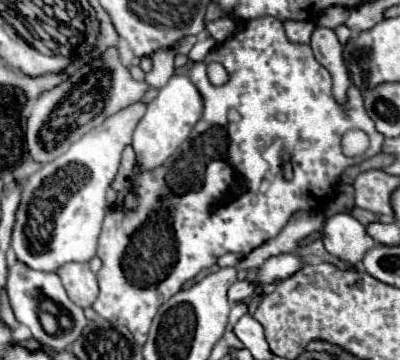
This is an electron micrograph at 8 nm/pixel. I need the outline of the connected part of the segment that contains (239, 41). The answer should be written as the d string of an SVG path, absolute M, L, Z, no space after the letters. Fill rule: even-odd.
M271 16L249 20L233 38L209 52L205 60L195 62L187 76L205 100L201 120L165 164L153 170L135 166L131 190L137 196L137 206L131 210L119 206L109 208L97 246L97 256L103 266L97 272L101 292L93 302L93 308L101 318L127 326L137 344L145 344L155 312L165 300L179 292L185 282L193 280L201 270L215 266L217 258L227 252L247 254L275 238L293 212L319 208L333 196L341 172L347 166L379 154L383 144L381 132L377 132L373 120L365 112L361 92L353 86L349 92L349 108L337 108L331 94L329 72L315 60L307 44L289 42L283 24ZM209 62L221 62L231 74L231 80L225 86L213 86L207 80ZM349 130L363 130L371 140L367 152L359 158L349 158L341 150L341 138ZM285 162L293 164L291 180L285 180L283 176ZM277 169L274 180L265 180L266 171Z

